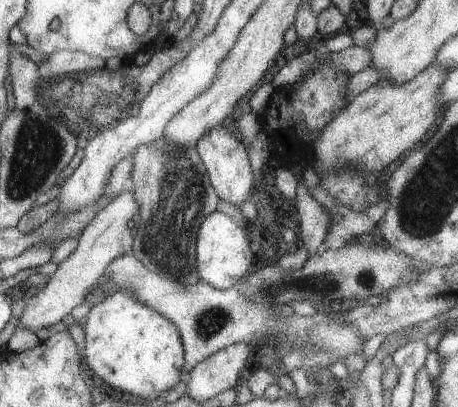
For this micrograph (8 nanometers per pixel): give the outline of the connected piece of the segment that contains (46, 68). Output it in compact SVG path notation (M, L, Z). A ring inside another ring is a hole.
M59 51L38 66L41 78L59 78L61 74L77 74L89 70L103 69L105 61L99 56L91 56L81 51Z

